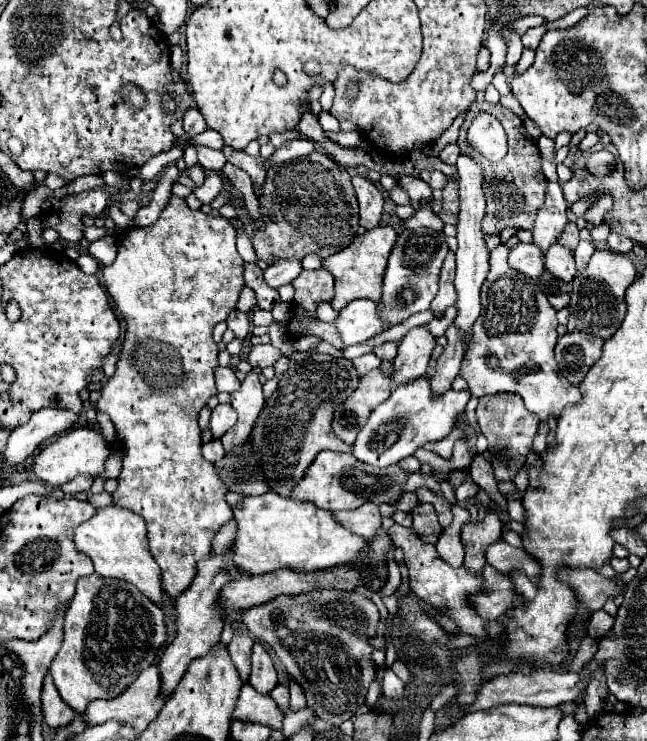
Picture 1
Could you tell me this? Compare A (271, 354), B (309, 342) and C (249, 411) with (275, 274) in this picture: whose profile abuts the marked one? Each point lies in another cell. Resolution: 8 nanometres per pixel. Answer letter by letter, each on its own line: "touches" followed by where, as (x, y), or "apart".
A: apart
B: apart
C: apart

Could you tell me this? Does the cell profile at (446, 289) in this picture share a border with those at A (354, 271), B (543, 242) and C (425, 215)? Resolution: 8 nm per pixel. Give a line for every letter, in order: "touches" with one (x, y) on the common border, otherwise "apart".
A: apart
B: apart
C: apart

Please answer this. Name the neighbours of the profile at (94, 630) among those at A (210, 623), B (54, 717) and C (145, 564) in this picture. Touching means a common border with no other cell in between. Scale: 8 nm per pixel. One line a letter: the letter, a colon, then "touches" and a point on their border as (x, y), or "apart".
A: touches (159, 653)
B: touches (67, 703)
C: touches (132, 583)

